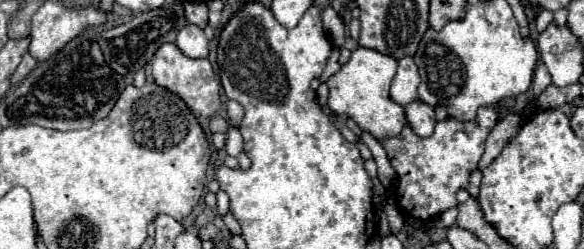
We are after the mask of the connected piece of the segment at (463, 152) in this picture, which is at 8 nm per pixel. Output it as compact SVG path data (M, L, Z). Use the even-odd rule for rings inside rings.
M498 107L478 109L474 121L456 121L444 119L436 123L436 129L430 137L422 139L406 125L398 137L382 139L388 159L398 173L398 205L400 209L420 221L430 221L438 213L444 213L458 205L456 191L468 187L470 173L478 167L478 161L484 153L484 141L492 127L498 121Z

